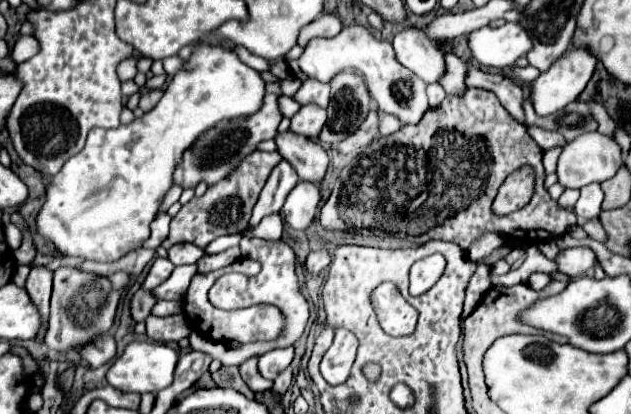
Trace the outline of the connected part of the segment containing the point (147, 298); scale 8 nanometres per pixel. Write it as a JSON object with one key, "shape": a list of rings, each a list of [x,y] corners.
{"shape":[[[139,289],[135,295],[133,295],[133,301],[131,301],[131,315],[135,321],[145,321],[153,309],[153,305],[157,303],[157,297],[151,293],[151,291],[145,291],[145,289]]]}

